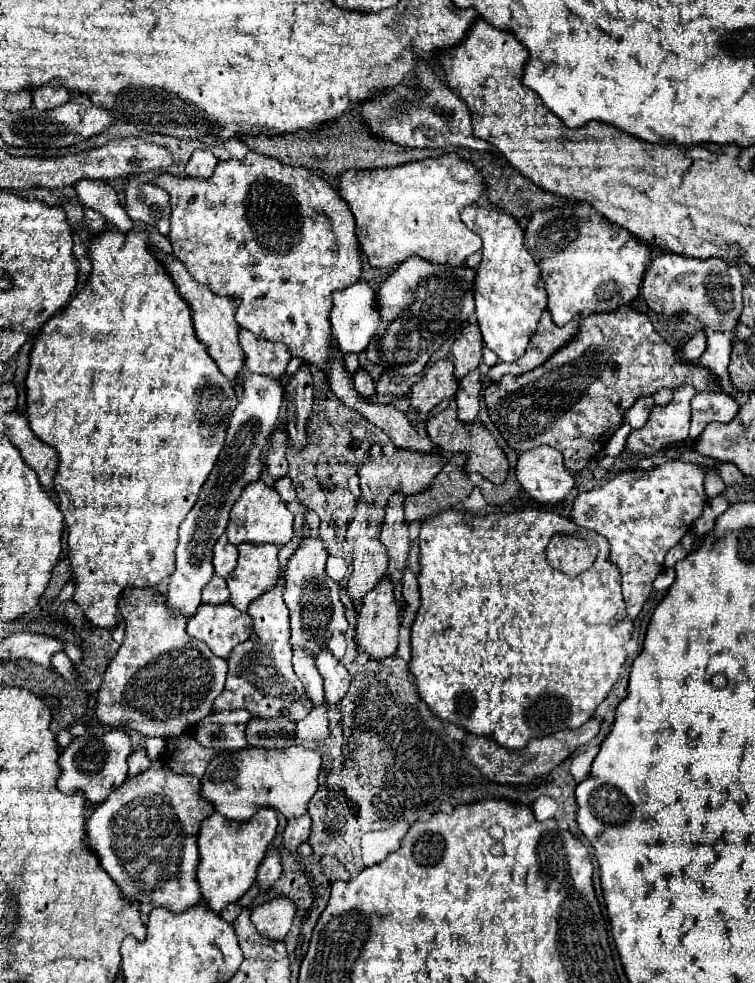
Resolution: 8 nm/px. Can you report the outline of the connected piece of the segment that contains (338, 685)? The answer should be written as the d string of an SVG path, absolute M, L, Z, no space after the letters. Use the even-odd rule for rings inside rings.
M322 649L316 655L316 667L324 679L324 697L328 705L338 705L350 685L350 673L346 667L328 651Z

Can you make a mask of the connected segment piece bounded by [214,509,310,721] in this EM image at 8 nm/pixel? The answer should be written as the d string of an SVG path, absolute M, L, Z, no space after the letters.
M304 509L304 513L294 513L294 539L286 545L280 547L278 551L278 561L280 561L280 579L276 581L276 585L272 589L268 589L266 593L262 593L256 601L252 601L250 609L248 609L248 615L254 619L254 631L252 635L248 637L248 641L240 643L234 647L234 651L230 653L228 657L228 679L226 679L226 687L224 687L224 693L222 697L218 697L214 701L214 711L234 711L234 709L248 709L252 715L258 715L258 717L276 717L280 709L290 709L290 717L292 721L300 721L304 719L308 713L310 713L310 703L306 699L304 693L304 687L300 683L300 679L296 677L294 669L292 669L292 649L288 645L288 639L290 639L290 625L288 625L288 607L284 605L284 599L282 599L282 593L284 593L284 575L286 575L286 563L288 563L288 557L298 549L298 543L300 539L304 537L304 529L306 529L306 513L308 509Z

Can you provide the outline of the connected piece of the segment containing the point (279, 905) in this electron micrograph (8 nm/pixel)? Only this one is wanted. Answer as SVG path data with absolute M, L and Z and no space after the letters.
M276 897L252 909L252 923L256 925L258 933L268 939L282 941L292 927L292 919L296 913L296 905L288 897Z

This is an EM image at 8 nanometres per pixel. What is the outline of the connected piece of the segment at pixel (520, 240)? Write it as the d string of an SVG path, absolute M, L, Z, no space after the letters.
M466 207L462 211L462 221L470 231L478 233L484 243L482 263L476 269L474 283L476 317L484 345L492 349L500 361L514 363L526 353L540 313L546 309L548 295L544 293L544 281L540 281L540 267L528 253L524 231L512 215L482 207Z

